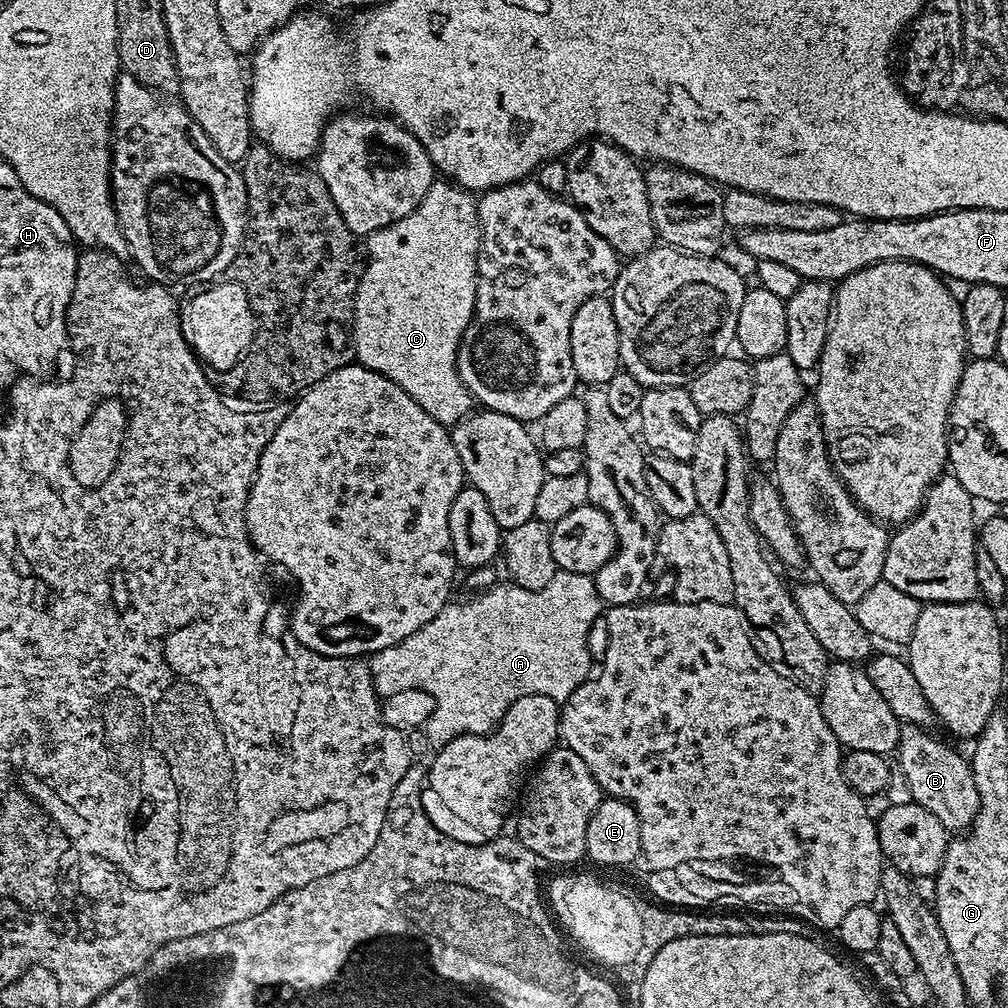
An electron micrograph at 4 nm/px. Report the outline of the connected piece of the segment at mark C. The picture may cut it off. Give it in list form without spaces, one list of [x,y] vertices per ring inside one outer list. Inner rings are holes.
[[[433,179],[430,190],[426,190],[426,198],[422,198],[422,202],[413,212],[406,214],[406,218],[398,218],[398,222],[378,230],[373,236],[367,237],[364,273],[356,291],[356,309],[352,311],[352,347],[355,359],[365,368],[374,370],[390,378],[390,382],[402,386],[402,390],[406,390],[406,394],[410,394],[410,398],[414,398],[414,402],[418,402],[418,406],[422,406],[422,410],[430,414],[430,418],[434,418],[439,424],[445,426],[459,424],[474,408],[474,401],[468,392],[468,387],[460,381],[460,375],[456,369],[456,352],[460,348],[461,340],[464,339],[464,332],[473,323],[476,315],[476,259],[479,249],[480,219],[473,193],[467,188],[459,188],[457,184],[447,179]]]

